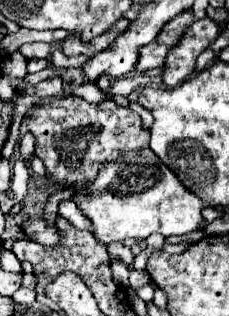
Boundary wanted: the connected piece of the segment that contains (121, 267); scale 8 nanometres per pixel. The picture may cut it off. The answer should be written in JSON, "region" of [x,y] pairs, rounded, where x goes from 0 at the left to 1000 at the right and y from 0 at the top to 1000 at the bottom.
{"region":[[[489,823],[489,867],[498,867],[498,892],[515,905],[559,905],[559,867],[568,867],[568,848],[524,829],[524,823]]]}

